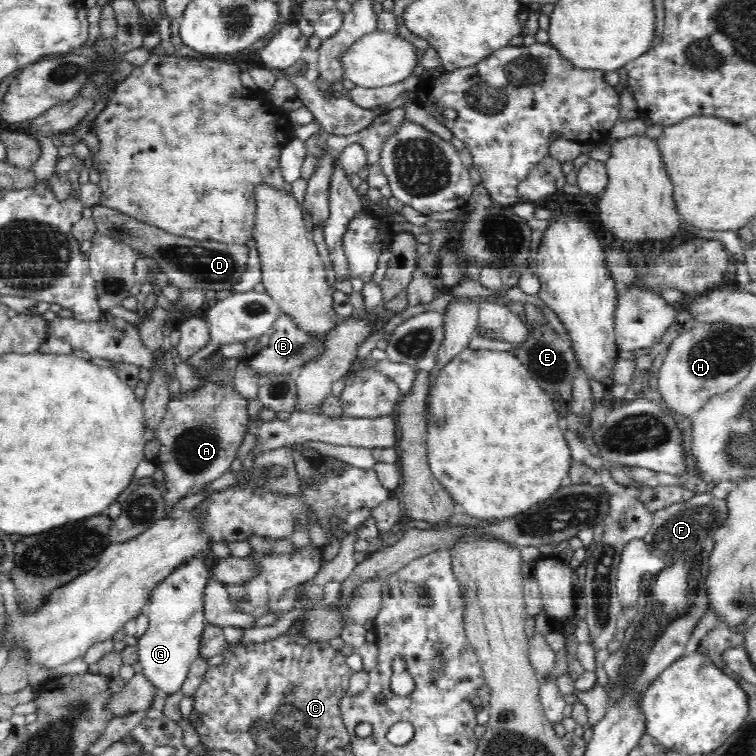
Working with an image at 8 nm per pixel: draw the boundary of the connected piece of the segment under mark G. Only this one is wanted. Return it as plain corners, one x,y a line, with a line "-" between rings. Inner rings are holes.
202,559
190,560
182,566
178,566
172,574
157,584
149,598
150,612
144,621
148,625
147,631
139,638
137,643
139,661
142,666
142,674
154,685
156,693
164,693
167,697
182,689
188,677
193,662
199,658
199,648
203,636
205,623
205,588
210,580
211,567
202,562

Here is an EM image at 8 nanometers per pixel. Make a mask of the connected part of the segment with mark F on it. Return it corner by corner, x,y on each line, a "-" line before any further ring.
705,491
694,494
692,498
684,502
674,503
653,512
652,526
643,539
650,552
664,560
667,567
657,574
644,574
642,586
640,586
640,598
635,605
637,615
625,630
620,648
615,650
604,664
604,670
610,683
603,687
608,695
608,708
616,705
627,695
634,697
640,695
642,698
654,679
683,656
682,651
686,647
686,641
697,626
699,618
709,608
705,580
709,571
708,557
714,546
711,532
724,522
726,515
725,496
715,495
714,497
710,492

